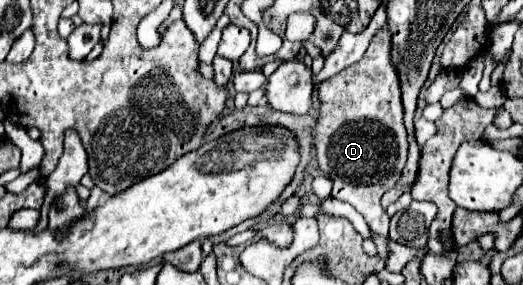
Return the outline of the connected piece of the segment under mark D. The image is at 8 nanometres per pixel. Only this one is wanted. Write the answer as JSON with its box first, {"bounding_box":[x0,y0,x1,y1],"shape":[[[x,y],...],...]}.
{"bounding_box":[315,30,407,236],"shape":[[[379,30],[365,56],[325,80],[319,88],[321,116],[315,128],[315,150],[319,168],[333,180],[331,196],[349,202],[369,224],[369,228],[387,236],[389,216],[381,206],[381,196],[391,190],[407,162],[407,132],[403,126],[403,108],[399,80],[389,62],[389,30]]]}

